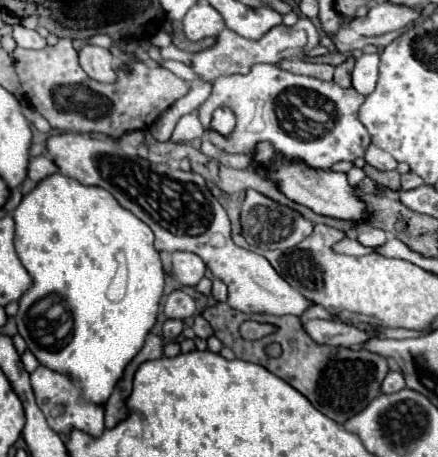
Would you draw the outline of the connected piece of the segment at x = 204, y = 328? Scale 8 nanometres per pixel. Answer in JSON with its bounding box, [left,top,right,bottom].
[193,316,213,338]

